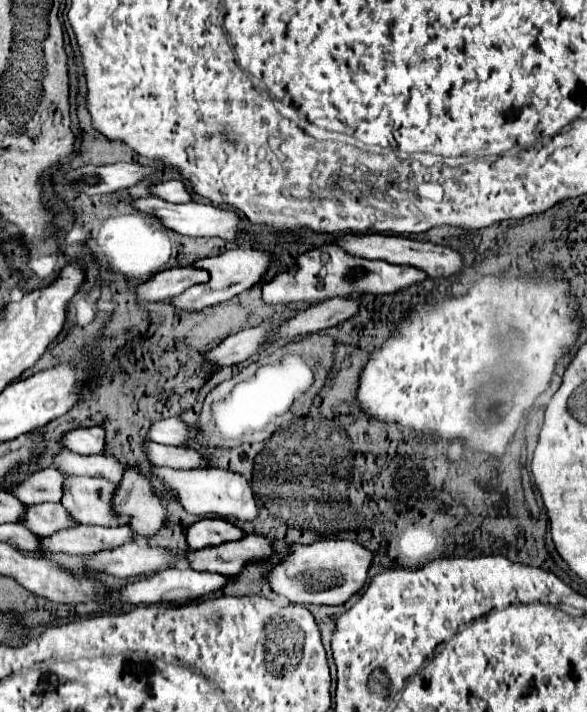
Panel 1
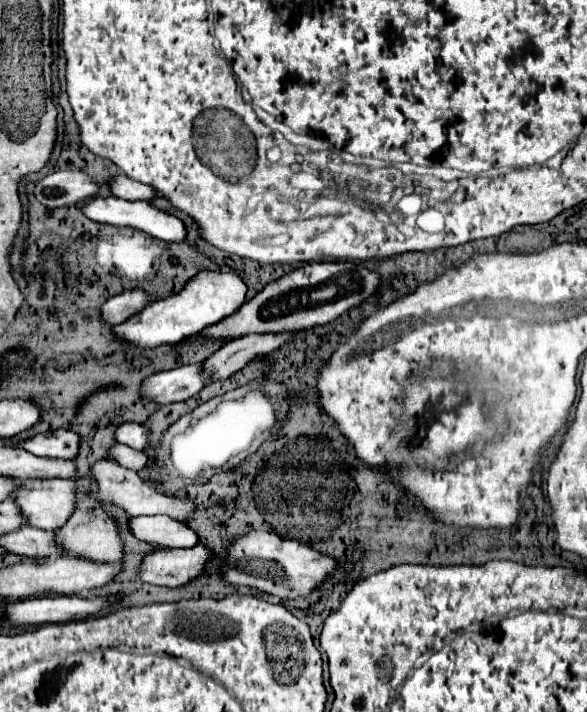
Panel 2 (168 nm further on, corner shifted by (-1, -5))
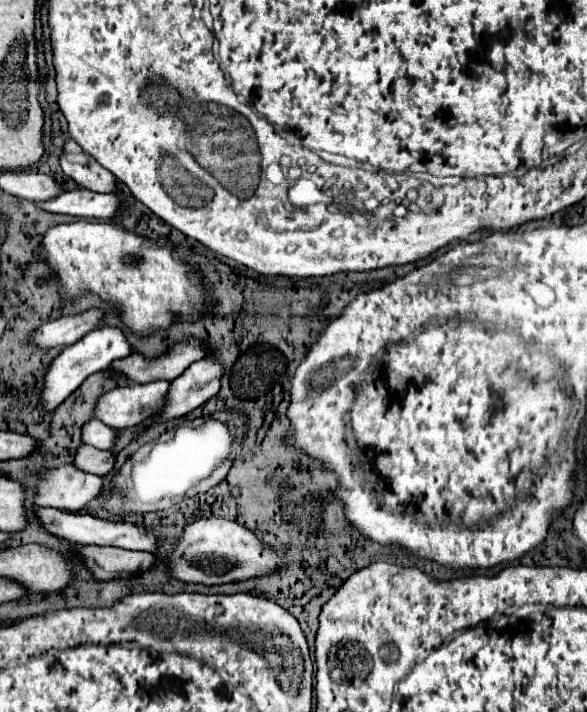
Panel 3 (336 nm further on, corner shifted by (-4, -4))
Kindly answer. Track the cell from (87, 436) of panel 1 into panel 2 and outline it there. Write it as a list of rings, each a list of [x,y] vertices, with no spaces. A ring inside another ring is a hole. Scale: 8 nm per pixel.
[[[67,429],[47,431],[43,435],[35,435],[31,439],[19,441],[13,447],[25,449],[37,457],[51,457],[51,459],[73,459],[75,447],[79,447],[79,435]]]

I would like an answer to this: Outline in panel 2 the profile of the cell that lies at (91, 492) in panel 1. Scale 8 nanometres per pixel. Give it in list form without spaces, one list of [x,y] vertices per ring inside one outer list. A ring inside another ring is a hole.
[[[57,477],[55,479],[25,479],[17,485],[13,493],[13,501],[19,505],[19,511],[25,517],[27,525],[43,529],[43,531],[55,531],[57,527],[63,527],[73,513],[75,483],[71,479],[57,479]]]

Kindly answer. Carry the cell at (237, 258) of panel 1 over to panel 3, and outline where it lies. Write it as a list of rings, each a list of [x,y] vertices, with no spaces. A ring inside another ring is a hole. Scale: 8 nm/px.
[[[104,326],[98,330],[92,330],[76,344],[66,346],[60,352],[60,356],[50,364],[48,374],[46,374],[46,382],[44,382],[44,392],[42,392],[42,406],[46,410],[58,408],[66,400],[66,396],[70,396],[90,374],[100,372],[100,370],[108,370],[114,360],[126,358],[130,354],[132,354],[132,344],[128,342],[128,338],[122,334],[122,330],[118,326]]]

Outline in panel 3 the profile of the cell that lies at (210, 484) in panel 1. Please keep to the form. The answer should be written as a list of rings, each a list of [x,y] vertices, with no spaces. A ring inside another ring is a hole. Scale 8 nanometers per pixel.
[[[66,464],[54,470],[40,472],[36,506],[52,506],[60,510],[78,512],[88,502],[100,496],[104,488],[104,478],[98,474],[84,472],[74,464]]]

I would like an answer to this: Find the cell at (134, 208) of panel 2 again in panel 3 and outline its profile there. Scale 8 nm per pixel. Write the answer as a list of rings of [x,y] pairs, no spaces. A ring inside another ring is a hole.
[[[66,190],[54,200],[36,202],[42,210],[70,214],[80,218],[98,218],[112,220],[122,210],[122,198],[116,194],[98,194],[90,190]]]

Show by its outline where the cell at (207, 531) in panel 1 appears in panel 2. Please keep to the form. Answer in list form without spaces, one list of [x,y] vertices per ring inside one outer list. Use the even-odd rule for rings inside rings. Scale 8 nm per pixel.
[[[151,515],[151,517],[131,517],[129,531],[135,539],[157,545],[163,549],[173,547],[195,547],[199,543],[197,535],[181,521],[171,519],[169,515]]]

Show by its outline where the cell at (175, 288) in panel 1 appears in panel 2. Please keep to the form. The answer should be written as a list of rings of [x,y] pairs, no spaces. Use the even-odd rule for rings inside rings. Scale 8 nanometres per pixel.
[[[141,289],[113,295],[101,305],[101,321],[107,325],[121,323],[149,303],[151,303],[151,297],[147,293],[143,293]]]

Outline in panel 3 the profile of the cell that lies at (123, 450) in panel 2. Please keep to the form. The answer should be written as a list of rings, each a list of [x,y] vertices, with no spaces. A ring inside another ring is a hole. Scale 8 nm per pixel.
[[[86,444],[86,446],[78,448],[74,464],[88,470],[88,472],[106,476],[108,472],[112,472],[114,460],[116,460],[116,454],[110,454],[110,450],[98,450],[98,448]]]

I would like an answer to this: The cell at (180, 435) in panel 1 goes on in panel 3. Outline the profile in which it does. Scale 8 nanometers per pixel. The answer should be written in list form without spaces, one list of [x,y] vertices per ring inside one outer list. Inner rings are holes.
[[[96,418],[84,424],[84,432],[82,432],[82,440],[86,444],[92,444],[100,450],[110,450],[110,446],[114,444],[114,438],[118,438],[118,430],[110,430],[106,428],[104,422],[98,422]]]

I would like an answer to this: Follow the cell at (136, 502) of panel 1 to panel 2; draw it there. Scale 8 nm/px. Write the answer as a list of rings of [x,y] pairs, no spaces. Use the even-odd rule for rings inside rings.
[[[95,507],[95,517],[89,523],[87,523],[85,511],[77,509],[71,515],[71,519],[65,523],[65,527],[59,527],[55,531],[55,543],[59,547],[63,547],[65,555],[81,557],[81,559],[87,559],[87,561],[93,561],[93,563],[117,563],[123,557],[123,543],[119,539],[115,521],[105,515],[103,507]]]

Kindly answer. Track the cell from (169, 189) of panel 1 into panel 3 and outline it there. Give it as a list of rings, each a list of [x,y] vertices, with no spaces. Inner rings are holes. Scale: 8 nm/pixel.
[[[68,140],[64,154],[60,156],[60,166],[66,176],[74,178],[80,186],[92,192],[116,192],[114,174],[106,172],[90,154],[86,154],[74,140]]]

